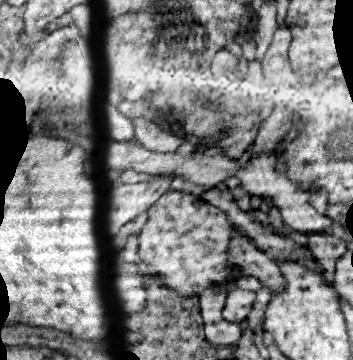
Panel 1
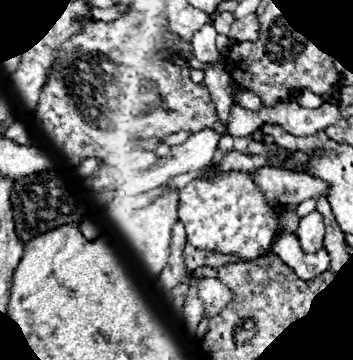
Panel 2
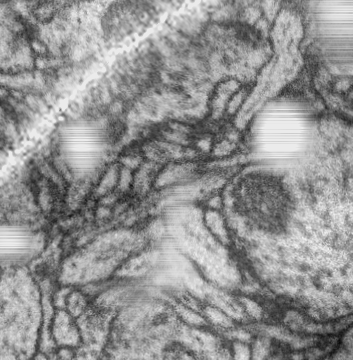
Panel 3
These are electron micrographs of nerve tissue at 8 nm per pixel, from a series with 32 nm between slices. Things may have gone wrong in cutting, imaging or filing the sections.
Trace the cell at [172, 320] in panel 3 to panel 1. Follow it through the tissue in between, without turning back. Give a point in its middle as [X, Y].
[166, 341]

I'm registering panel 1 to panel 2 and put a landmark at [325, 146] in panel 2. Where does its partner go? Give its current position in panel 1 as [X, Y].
[300, 248]

